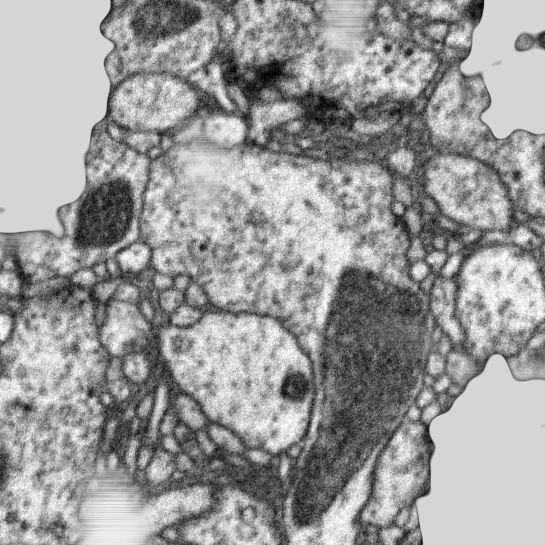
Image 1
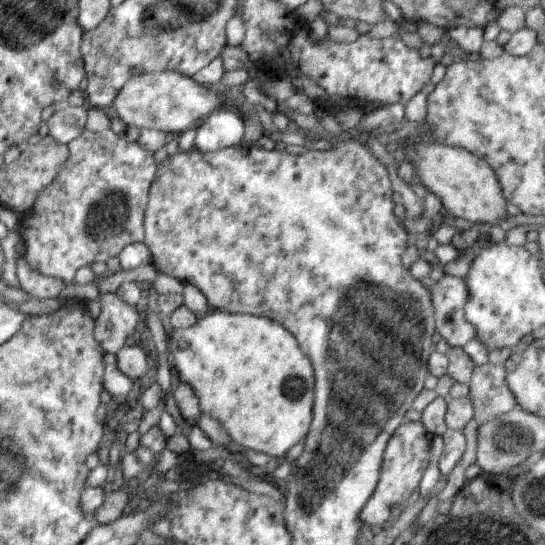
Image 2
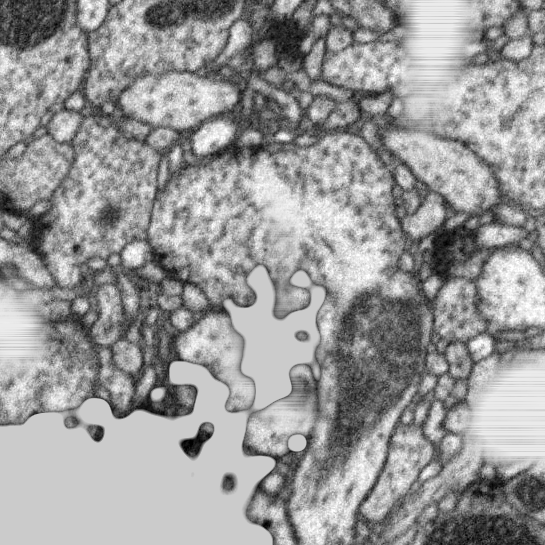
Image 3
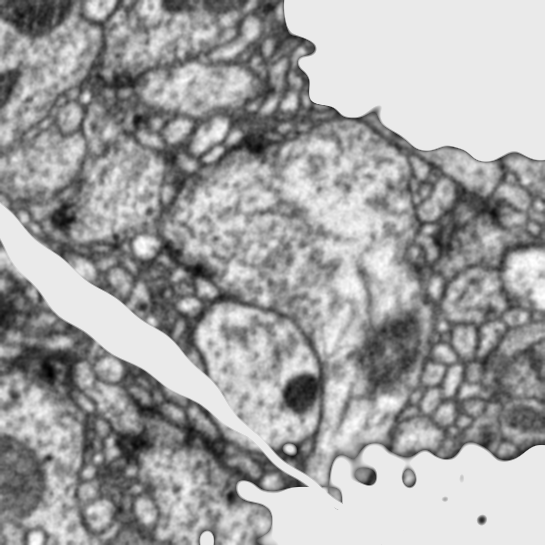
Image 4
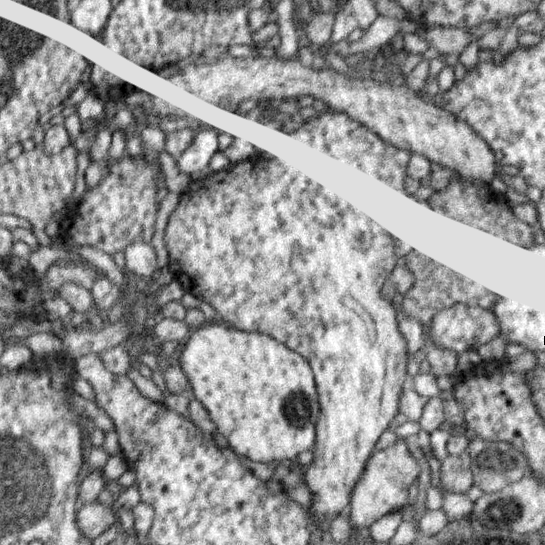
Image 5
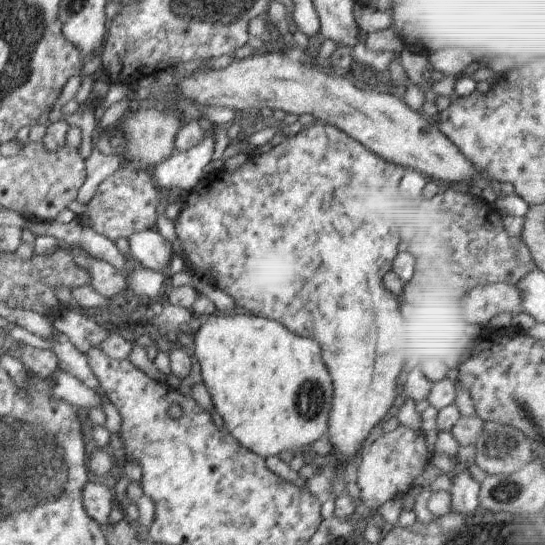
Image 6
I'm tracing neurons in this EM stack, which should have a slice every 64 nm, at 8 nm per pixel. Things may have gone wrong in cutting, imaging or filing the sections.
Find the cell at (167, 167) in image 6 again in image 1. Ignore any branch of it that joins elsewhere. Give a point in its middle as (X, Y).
(221, 129)

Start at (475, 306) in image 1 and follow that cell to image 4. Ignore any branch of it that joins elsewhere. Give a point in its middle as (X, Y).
(534, 278)

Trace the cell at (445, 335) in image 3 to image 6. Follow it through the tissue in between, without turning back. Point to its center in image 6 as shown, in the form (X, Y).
(476, 307)

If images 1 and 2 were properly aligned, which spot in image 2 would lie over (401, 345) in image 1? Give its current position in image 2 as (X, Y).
(401, 345)

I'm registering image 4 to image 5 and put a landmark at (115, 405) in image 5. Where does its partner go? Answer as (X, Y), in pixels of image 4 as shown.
(109, 408)

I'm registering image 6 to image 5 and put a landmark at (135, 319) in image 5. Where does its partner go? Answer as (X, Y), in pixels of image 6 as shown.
(140, 309)

